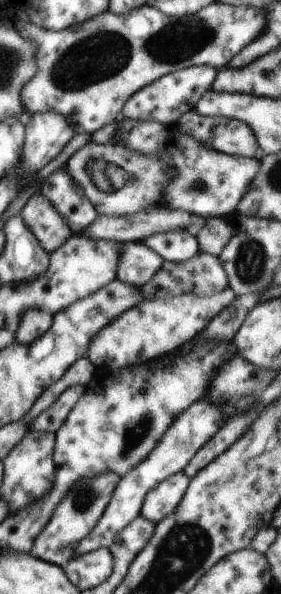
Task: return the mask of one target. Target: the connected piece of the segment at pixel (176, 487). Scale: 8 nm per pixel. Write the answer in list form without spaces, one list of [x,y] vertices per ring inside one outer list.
[[[179,472],[158,483],[145,496],[140,518],[157,525],[172,514],[190,487],[190,478],[185,472]]]

